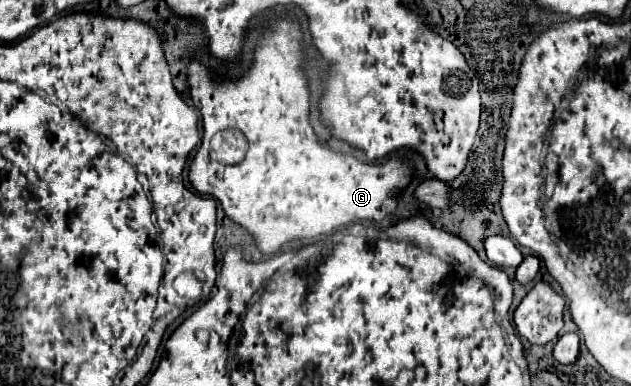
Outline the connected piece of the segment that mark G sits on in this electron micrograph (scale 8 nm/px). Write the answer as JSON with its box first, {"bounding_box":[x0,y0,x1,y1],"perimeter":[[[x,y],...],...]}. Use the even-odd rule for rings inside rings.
{"bounding_box":[188,19,412,253],"perimeter":[[[284,19],[274,23],[274,27],[264,33],[252,67],[240,79],[216,83],[200,61],[192,61],[188,67],[190,95],[194,105],[202,113],[204,125],[202,145],[190,163],[188,179],[200,195],[216,197],[230,219],[250,229],[262,253],[276,253],[288,241],[332,233],[336,227],[354,223],[358,219],[382,221],[396,209],[396,193],[404,189],[412,179],[412,167],[406,161],[388,159],[376,164],[365,164],[354,157],[321,149],[323,144],[317,141],[308,119],[308,89],[302,63],[304,55],[300,47],[300,25],[294,19]],[[230,127],[240,129],[246,135],[250,153],[246,153],[244,161],[240,161],[238,165],[220,165],[218,161],[211,159],[210,142],[214,133]]]}

